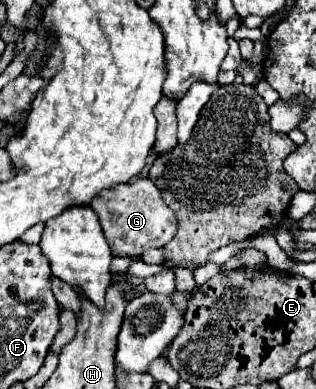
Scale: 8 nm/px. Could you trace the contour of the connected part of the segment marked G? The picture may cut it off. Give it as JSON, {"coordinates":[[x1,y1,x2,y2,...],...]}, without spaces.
{"coordinates":[[136,179,134,183,118,185,116,189,98,193,92,199,92,209,96,211,102,231,116,257,142,255,146,249,164,247,176,235,176,217,162,201,160,189,150,179]]}

